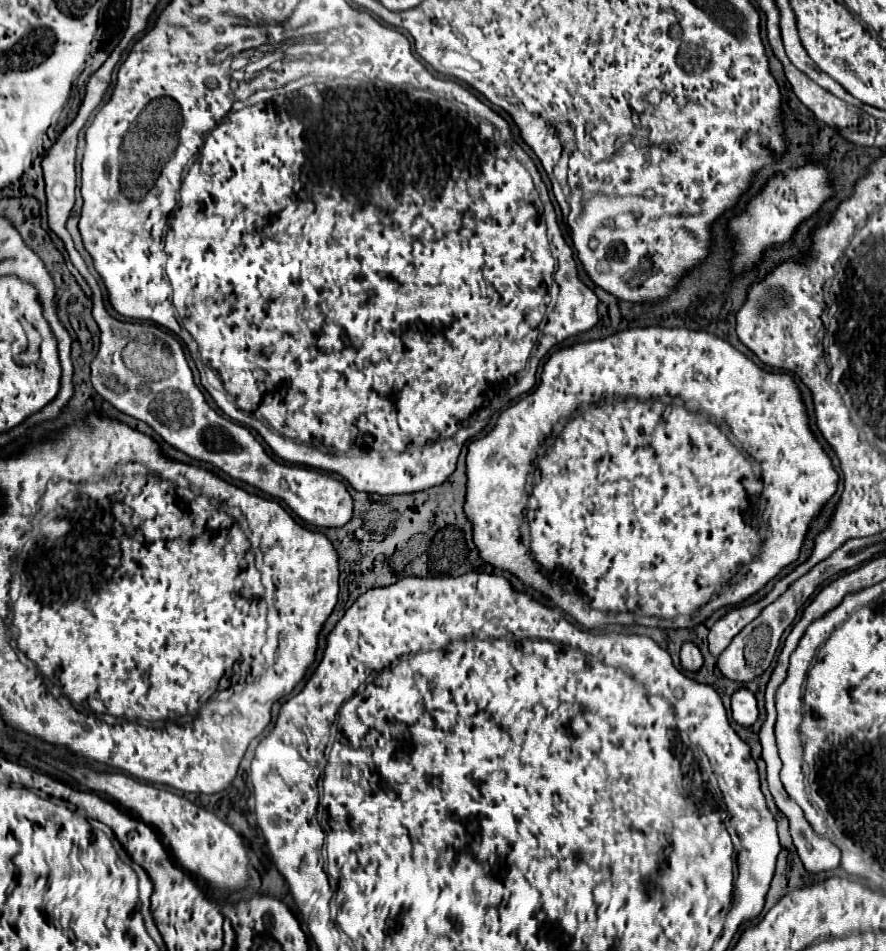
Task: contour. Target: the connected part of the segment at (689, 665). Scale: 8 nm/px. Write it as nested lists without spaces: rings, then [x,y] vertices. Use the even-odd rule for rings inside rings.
[[[683,642],[681,646],[681,666],[685,670],[699,670],[703,664],[703,656],[699,652],[699,648],[693,642]]]

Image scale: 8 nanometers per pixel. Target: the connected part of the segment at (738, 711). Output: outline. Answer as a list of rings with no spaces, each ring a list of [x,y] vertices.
[[[739,686],[733,696],[731,696],[731,710],[733,710],[733,720],[749,726],[757,720],[759,710],[757,710],[757,700],[753,696],[753,692],[745,686]]]

